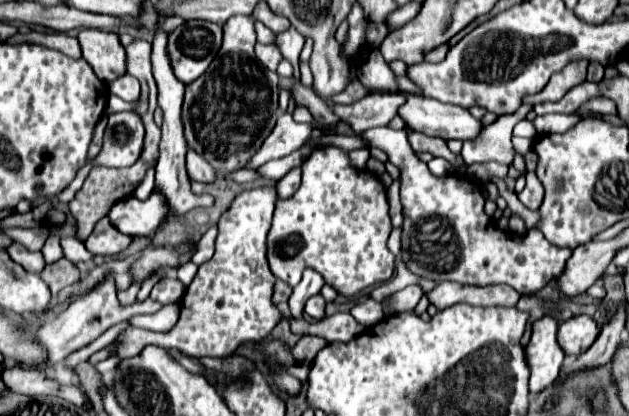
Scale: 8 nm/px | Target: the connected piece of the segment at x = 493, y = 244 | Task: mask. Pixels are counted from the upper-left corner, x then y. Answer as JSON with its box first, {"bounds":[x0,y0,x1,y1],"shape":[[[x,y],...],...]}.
{"bounds":[292,106,570,294],"shape":[[[298,106],[292,114],[296,122],[308,122],[322,134],[346,134],[360,136],[368,146],[376,146],[388,154],[388,160],[400,168],[402,178],[402,206],[404,206],[404,234],[402,234],[402,260],[406,266],[428,280],[444,282],[454,280],[460,284],[508,284],[520,294],[534,294],[544,288],[552,278],[558,278],[570,258],[568,248],[552,246],[542,232],[528,230],[524,234],[502,232],[484,214],[484,196],[480,184],[472,184],[468,178],[460,180],[450,174],[446,178],[436,178],[430,174],[428,166],[416,156],[406,140],[406,130],[394,128],[370,128],[356,134],[350,124],[338,120],[336,124],[318,122],[306,108]]]}

